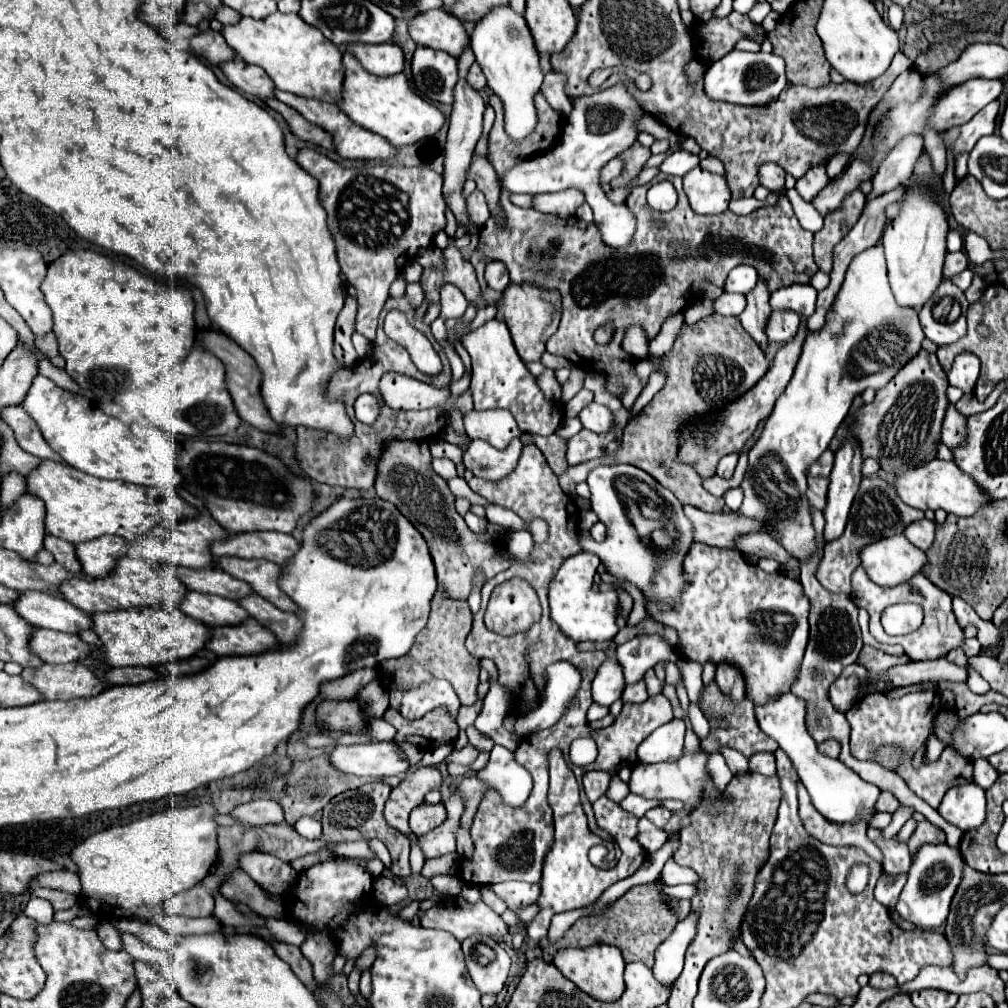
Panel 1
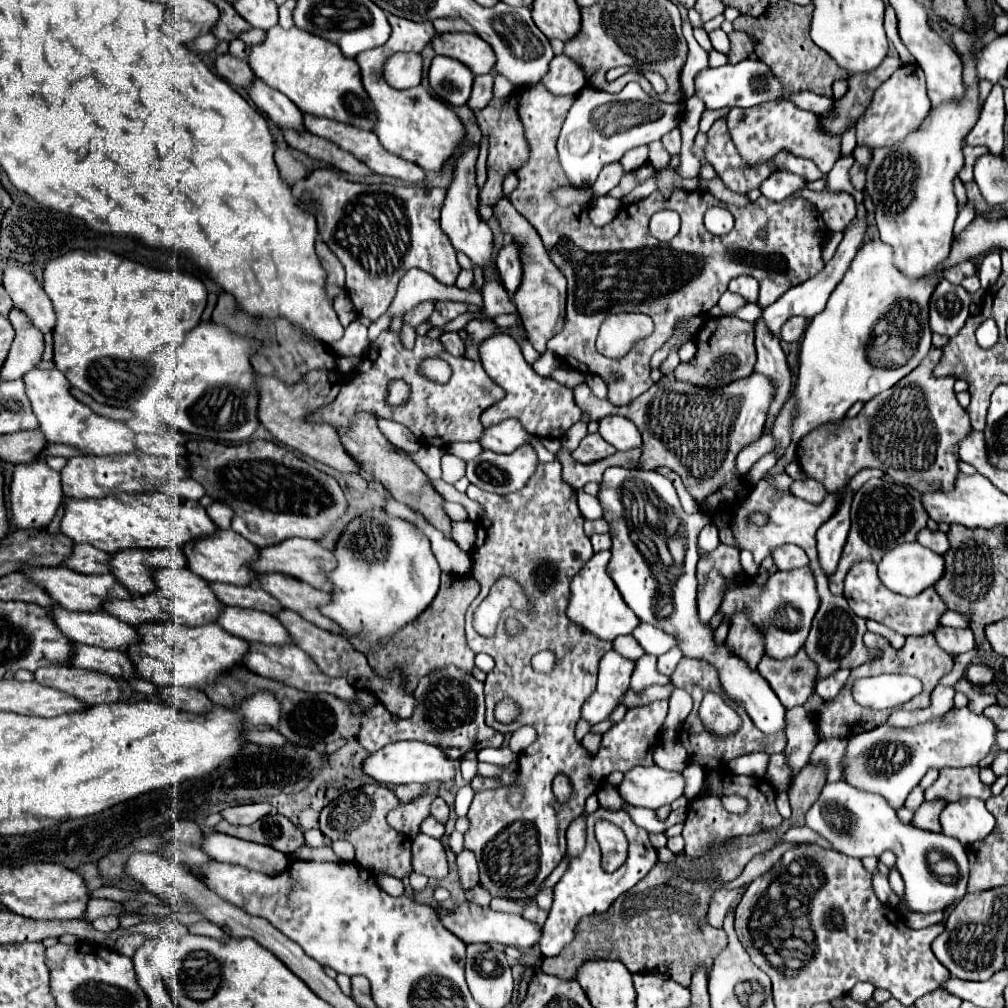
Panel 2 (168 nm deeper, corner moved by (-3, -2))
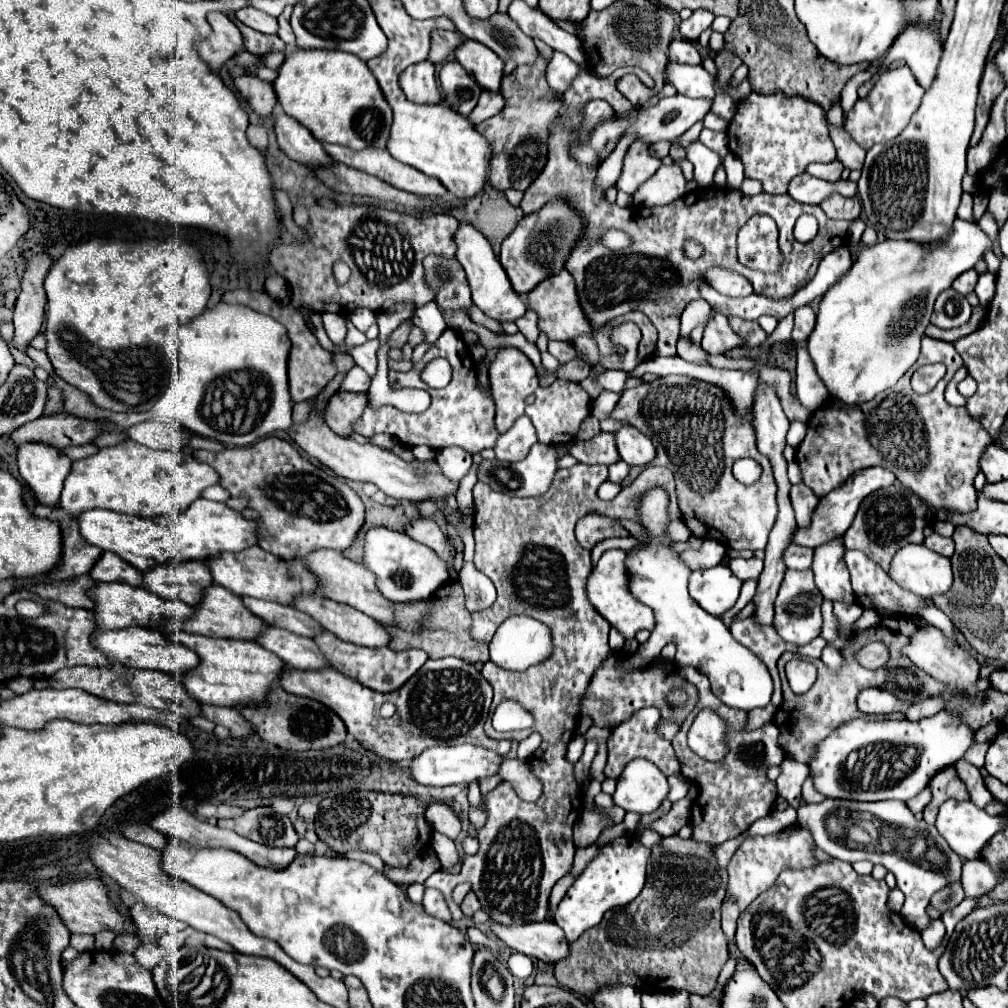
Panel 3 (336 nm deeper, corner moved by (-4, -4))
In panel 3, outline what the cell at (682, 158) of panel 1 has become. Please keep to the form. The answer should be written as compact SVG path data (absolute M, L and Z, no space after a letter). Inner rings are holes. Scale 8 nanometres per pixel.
M694 140L686 146L686 160L694 164L694 180L700 186L710 186L716 168L720 166L720 156L708 150L700 140Z

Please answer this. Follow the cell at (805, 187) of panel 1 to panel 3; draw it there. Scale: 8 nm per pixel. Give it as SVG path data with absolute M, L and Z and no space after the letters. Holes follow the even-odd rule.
M752 92L738 104L736 116L728 124L730 152L742 160L744 176L760 180L764 192L785 194L794 176L802 174L810 162L834 162L836 150L828 136L824 110L800 96L786 98L782 94L756 94Z

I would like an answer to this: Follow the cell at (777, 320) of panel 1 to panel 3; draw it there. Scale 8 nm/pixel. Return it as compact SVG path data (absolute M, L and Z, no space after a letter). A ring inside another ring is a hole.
M802 306L794 312L794 330L792 330L792 342L802 344L808 340L816 324L816 314L810 306Z

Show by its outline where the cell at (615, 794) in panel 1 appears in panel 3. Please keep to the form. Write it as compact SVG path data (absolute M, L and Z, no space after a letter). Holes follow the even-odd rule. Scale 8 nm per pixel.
M582 812L578 822L574 824L574 844L578 848L586 848L598 840L604 828L614 826L614 820L602 812Z

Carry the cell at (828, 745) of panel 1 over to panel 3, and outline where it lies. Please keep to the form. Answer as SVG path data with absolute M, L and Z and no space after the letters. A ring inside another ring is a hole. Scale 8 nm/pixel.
M680 836L664 838L660 844L656 844L652 848L652 856L648 860L648 884L644 886L644 892L640 892L640 896L636 900L632 900L632 904L628 904L628 908L614 908L612 912L608 912L608 916L604 916L604 920L596 928L590 928L588 932L584 932L584 936L580 936L580 940L576 940L576 944L570 946L568 958L558 960L556 964L552 964L554 978L562 986L566 986L572 992L576 992L580 996L586 996L586 998L590 998L592 992L596 992L596 988L600 988L602 984L630 984L630 986L638 988L640 992L664 992L664 990L674 990L674 988L686 988L686 990L690 990L692 994L698 994L698 996L710 994L716 986L716 980L718 980L718 974L720 974L722 966L728 960L726 938L724 938L722 928L720 928L720 906L722 906L724 894L726 894L726 882L728 882L728 874L726 874L726 870L722 870L718 866L718 860L714 856L714 844L696 842L692 838L682 840Z

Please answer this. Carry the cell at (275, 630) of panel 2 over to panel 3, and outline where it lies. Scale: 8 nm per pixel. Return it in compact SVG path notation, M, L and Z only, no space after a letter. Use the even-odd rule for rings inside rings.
M266 626L256 642L274 652L280 660L284 660L292 668L324 668L328 662L324 660L322 652L314 644L312 638L298 636L294 632L288 632L278 626Z

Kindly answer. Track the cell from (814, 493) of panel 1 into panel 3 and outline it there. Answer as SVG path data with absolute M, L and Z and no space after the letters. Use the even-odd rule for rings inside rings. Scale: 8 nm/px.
M796 484L790 488L790 500L792 500L794 512L796 512L796 522L800 526L806 526L810 522L812 510L818 506L820 498L816 498L814 492L806 488L806 484Z

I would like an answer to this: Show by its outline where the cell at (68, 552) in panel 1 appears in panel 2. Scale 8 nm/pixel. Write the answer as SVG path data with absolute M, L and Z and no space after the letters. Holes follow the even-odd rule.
M77 544L75 554L67 558L67 568L81 574L107 574L111 572L109 560L111 560L111 554L101 552L91 544Z

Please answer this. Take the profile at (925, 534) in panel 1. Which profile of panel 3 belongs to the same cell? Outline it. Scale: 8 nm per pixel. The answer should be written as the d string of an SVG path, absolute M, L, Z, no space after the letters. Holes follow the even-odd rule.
M940 534L928 536L928 538L924 540L924 546L928 546L930 550L934 550L934 552L938 552L938 554L942 554L942 556L952 556L952 552L954 552L954 542L952 542L952 538L944 538L944 536L940 536Z

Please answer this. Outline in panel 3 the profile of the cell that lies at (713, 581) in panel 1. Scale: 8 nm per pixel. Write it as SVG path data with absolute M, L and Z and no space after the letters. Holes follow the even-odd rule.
M786 570L784 582L780 586L778 598L776 598L776 616L774 616L774 628L778 632L778 636L786 642L792 644L808 644L810 640L814 640L820 634L822 628L822 612L820 612L820 604L822 604L822 596L820 590L816 588L814 580L812 580L812 570Z

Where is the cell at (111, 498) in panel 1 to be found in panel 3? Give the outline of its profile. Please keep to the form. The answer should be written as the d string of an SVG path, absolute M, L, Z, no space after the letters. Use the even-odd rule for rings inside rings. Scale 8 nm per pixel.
M198 498L188 506L188 512L176 516L140 518L128 516L104 508L94 508L78 516L80 534L88 544L96 544L102 550L118 554L122 560L138 568L140 572L164 564L168 560L206 560L222 552L240 552L256 544L256 524L240 516L240 512L228 508L224 502L212 502Z

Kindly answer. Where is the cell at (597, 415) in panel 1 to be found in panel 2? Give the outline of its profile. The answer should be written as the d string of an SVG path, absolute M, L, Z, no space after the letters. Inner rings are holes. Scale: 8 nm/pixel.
M607 416L599 422L599 434L613 444L617 450L633 450L633 448L641 448L641 434L637 430L637 426L623 416Z

